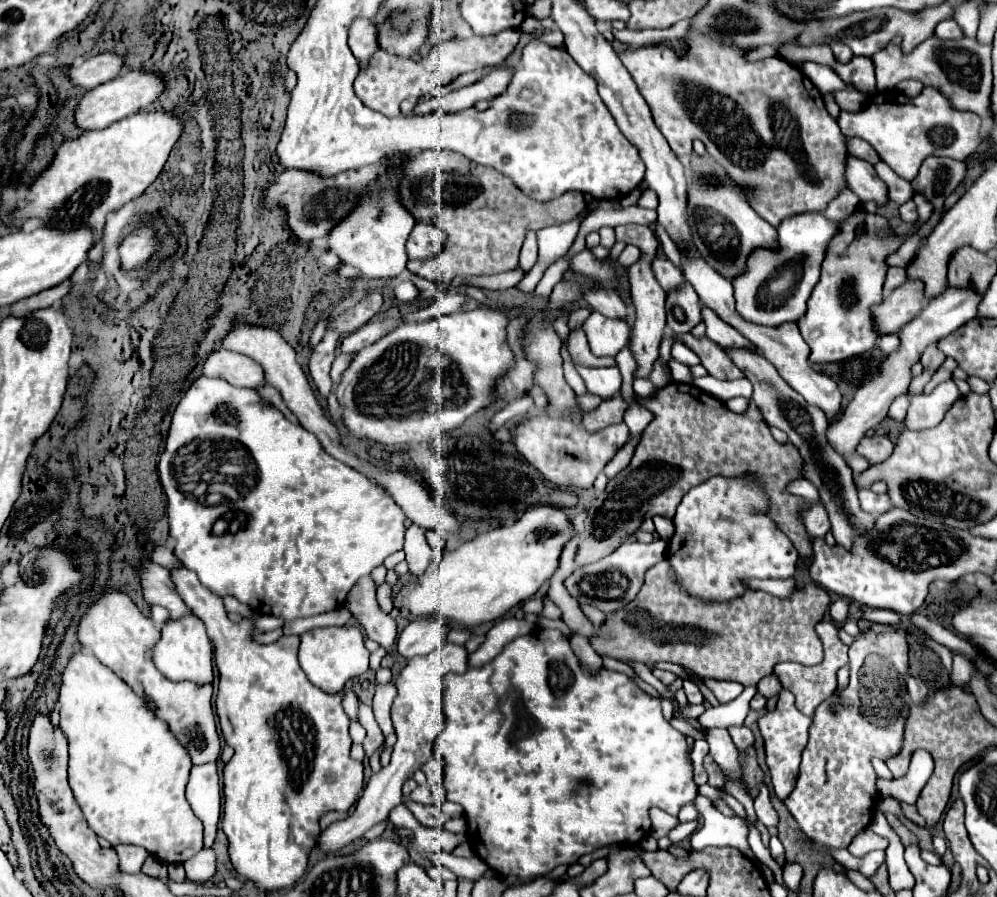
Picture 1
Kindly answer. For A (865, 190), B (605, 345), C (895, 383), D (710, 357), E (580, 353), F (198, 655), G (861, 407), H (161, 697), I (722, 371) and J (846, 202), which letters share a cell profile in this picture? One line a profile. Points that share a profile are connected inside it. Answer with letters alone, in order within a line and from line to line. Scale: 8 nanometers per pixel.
A
B
C G
D I
E
F
H
J

